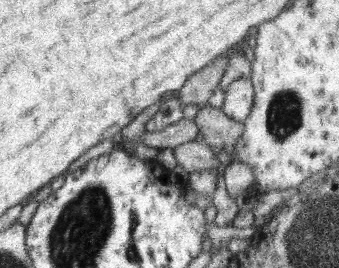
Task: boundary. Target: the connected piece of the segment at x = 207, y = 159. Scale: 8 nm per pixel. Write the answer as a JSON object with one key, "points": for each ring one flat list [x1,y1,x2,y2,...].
{"points":[[205,140,188,142,173,151,179,164,189,174,204,172,205,170,219,170,221,168,219,156]]}

